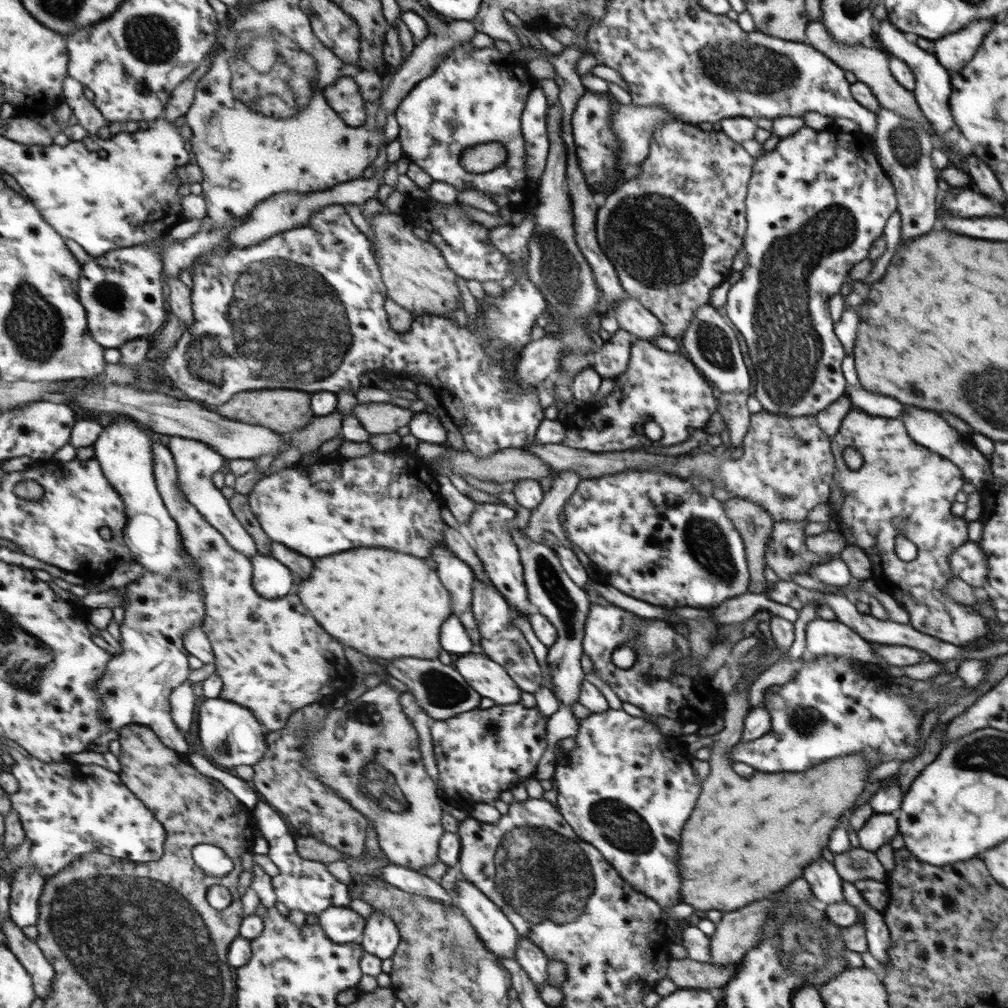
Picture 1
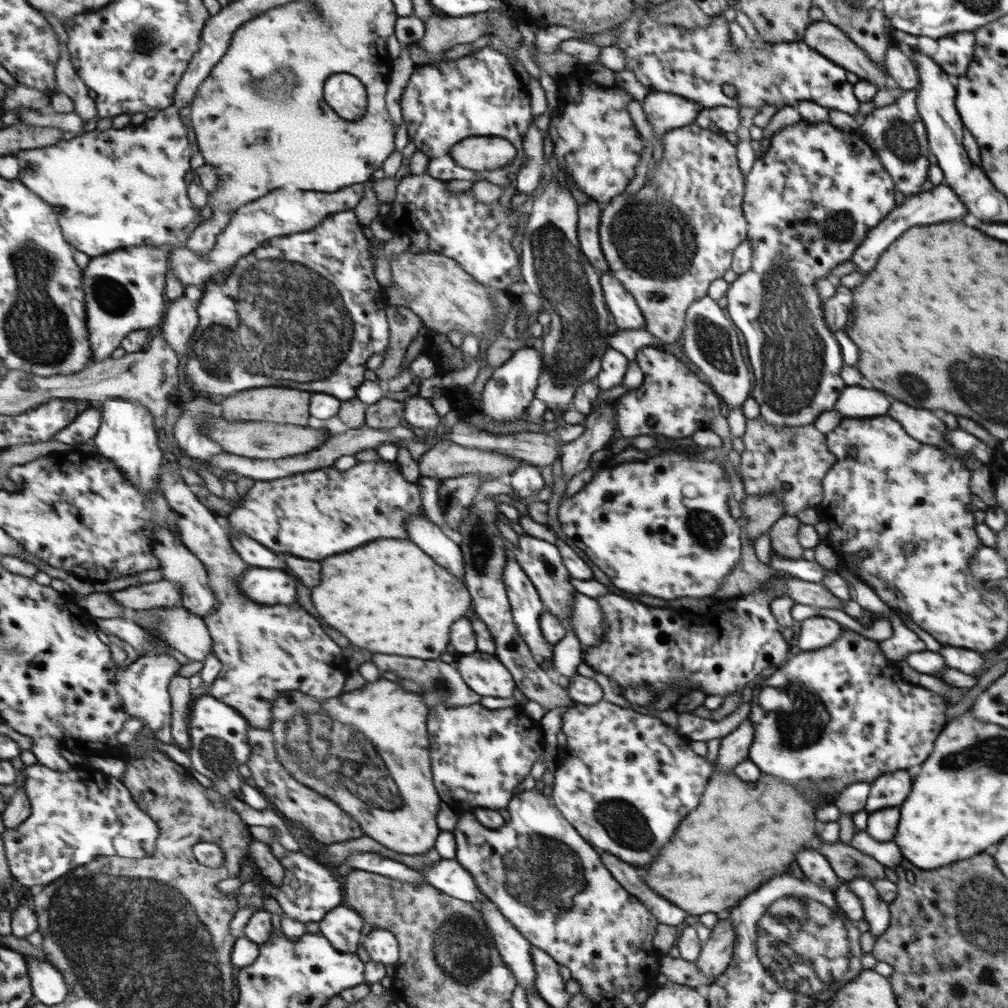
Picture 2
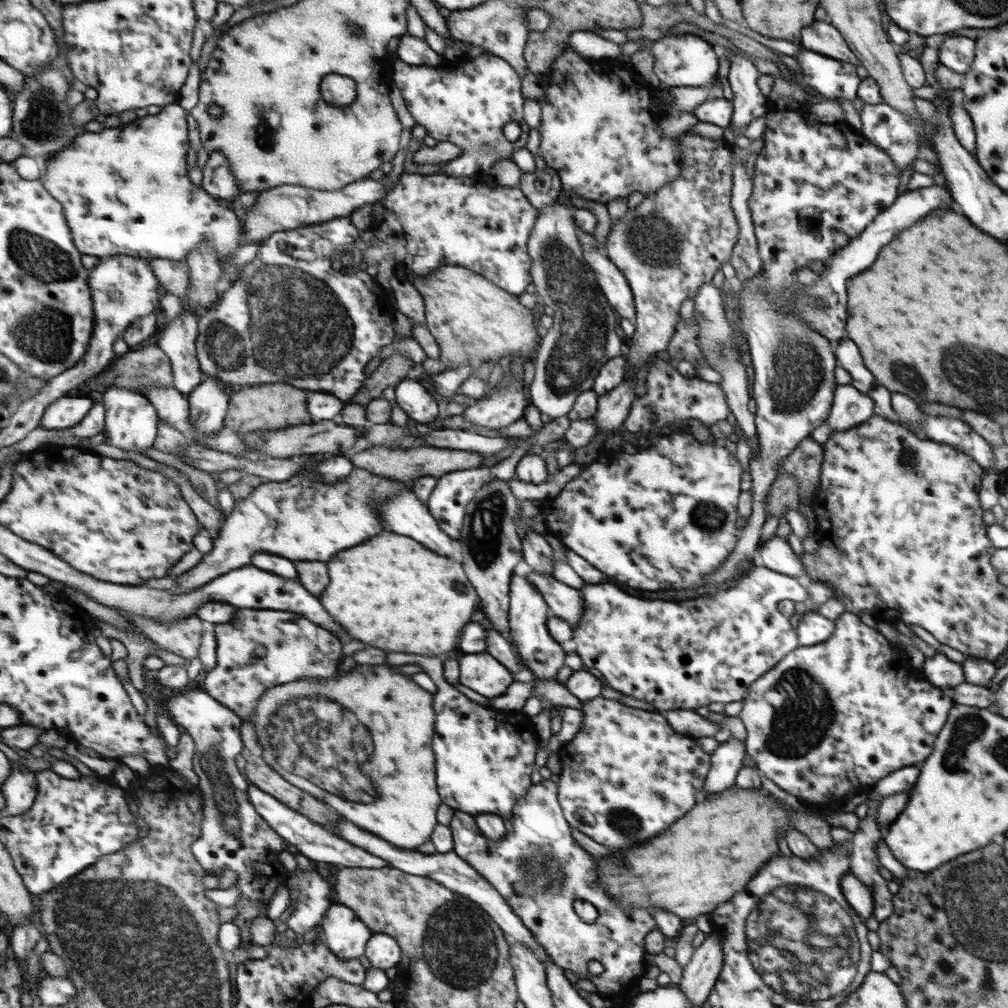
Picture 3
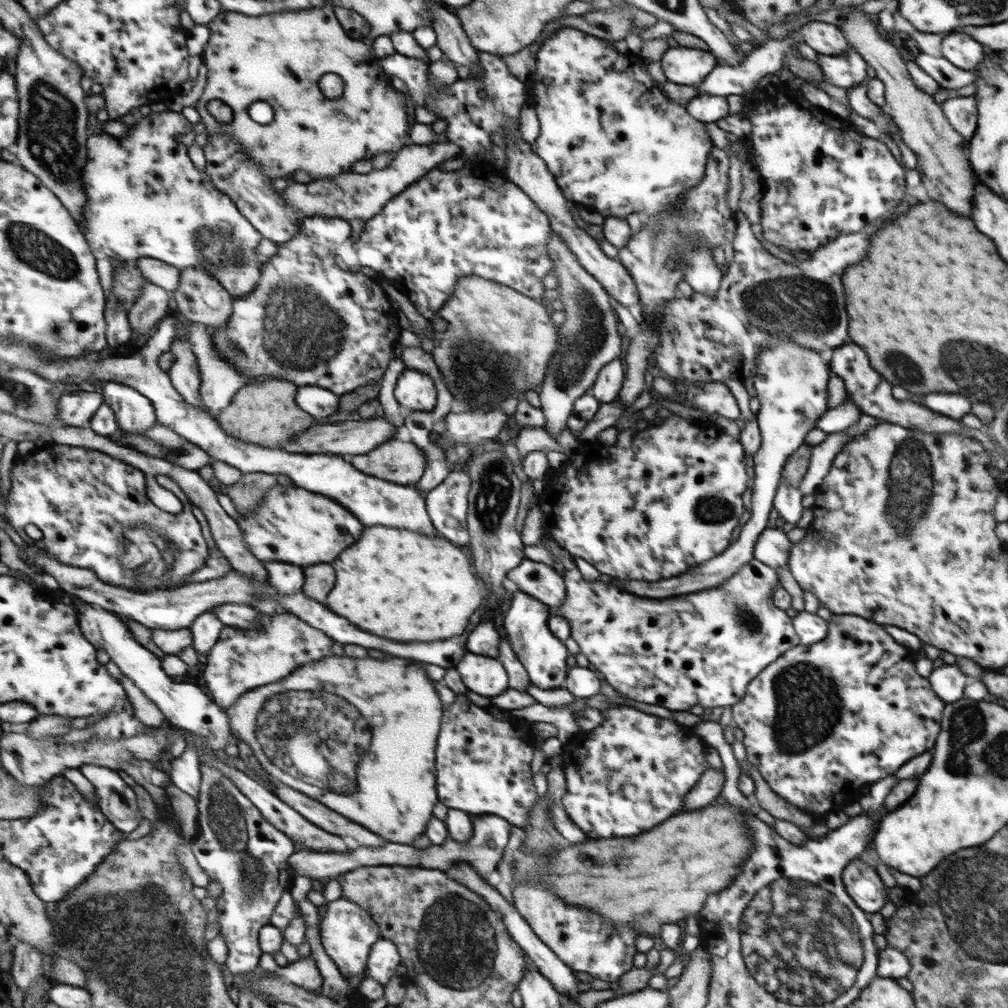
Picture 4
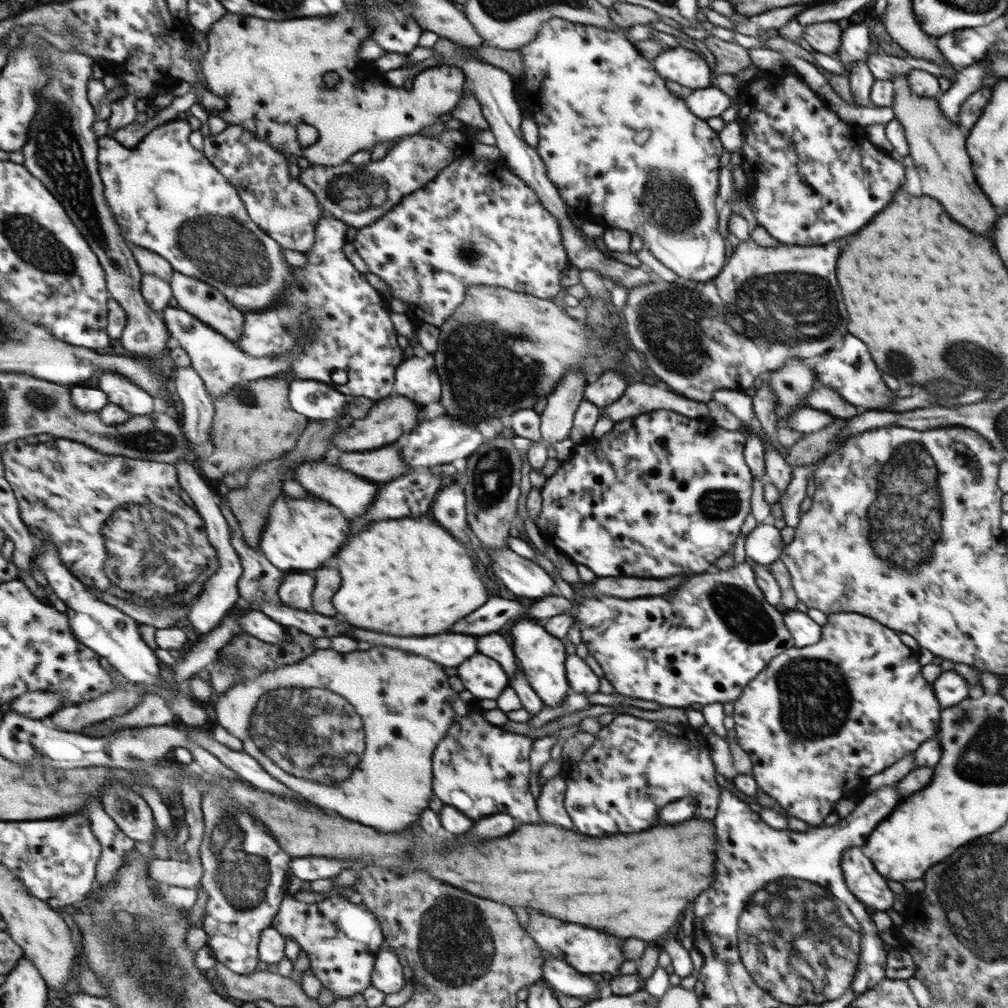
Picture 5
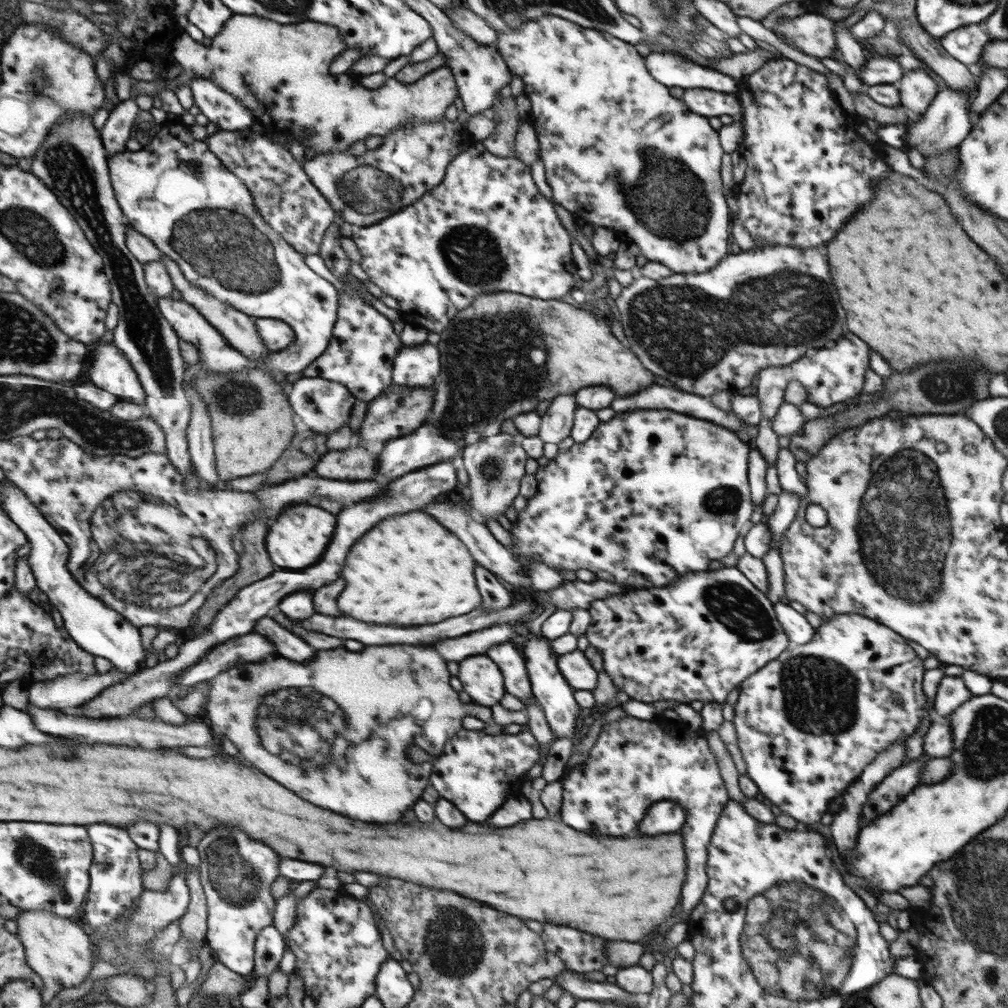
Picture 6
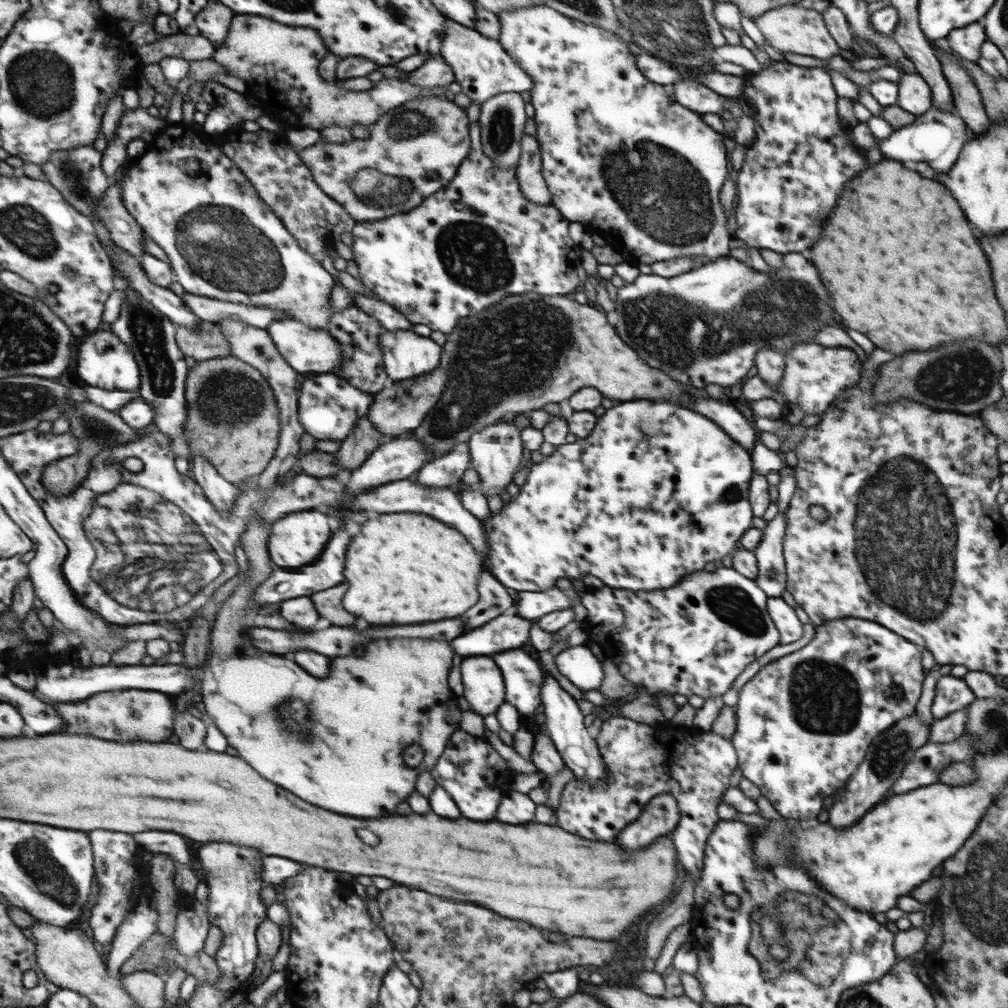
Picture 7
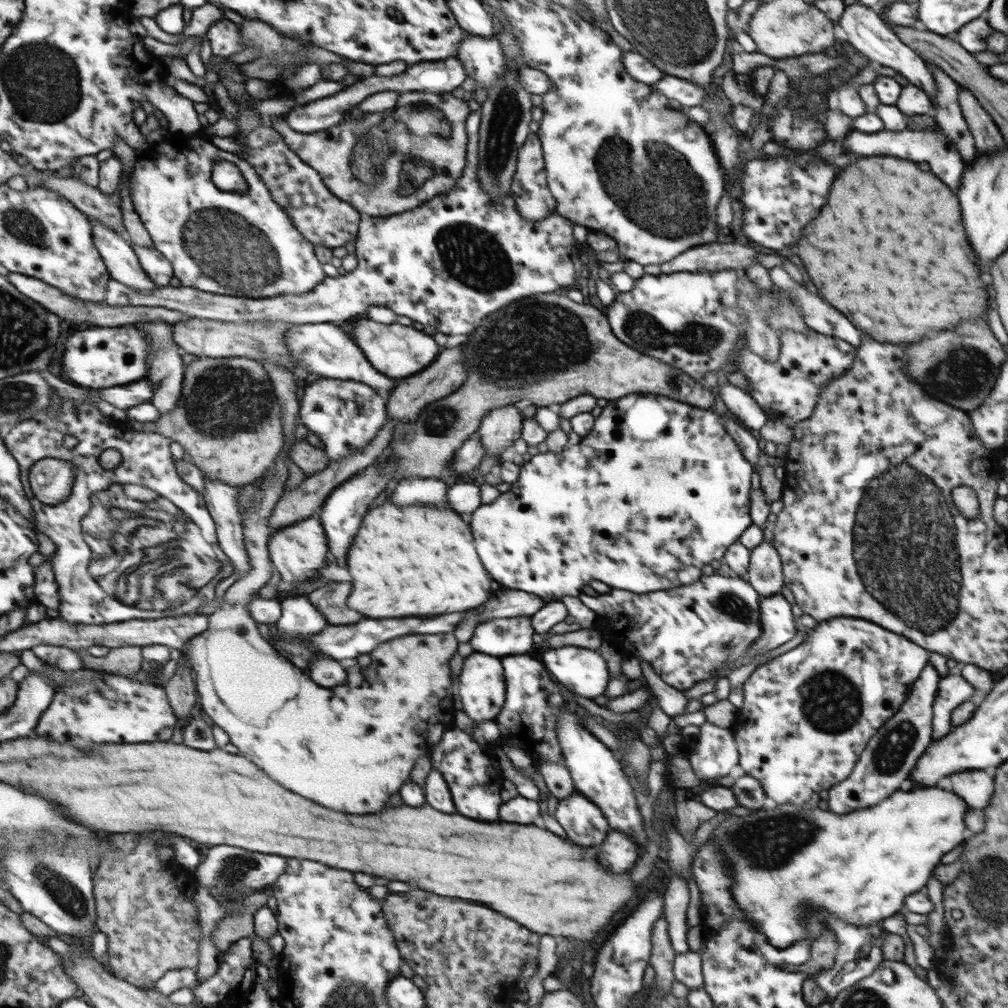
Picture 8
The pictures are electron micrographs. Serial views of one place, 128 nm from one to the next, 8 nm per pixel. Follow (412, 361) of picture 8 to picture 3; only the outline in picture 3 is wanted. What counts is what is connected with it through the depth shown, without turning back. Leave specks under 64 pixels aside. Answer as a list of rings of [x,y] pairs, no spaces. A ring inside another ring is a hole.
[[[407,378],[394,387],[396,406],[407,415],[410,424],[425,424],[435,420],[442,408],[426,391],[421,383]]]

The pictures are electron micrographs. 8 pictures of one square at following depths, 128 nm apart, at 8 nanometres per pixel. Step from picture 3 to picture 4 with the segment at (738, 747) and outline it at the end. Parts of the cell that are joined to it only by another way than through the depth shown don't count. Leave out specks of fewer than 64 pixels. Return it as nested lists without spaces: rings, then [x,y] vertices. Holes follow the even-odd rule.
[[[711,767],[706,768],[700,778],[697,779],[692,790],[685,795],[684,803],[677,814],[683,814],[683,812],[695,812],[697,809],[715,802],[716,796],[722,789],[724,782],[723,767],[720,769],[713,769]]]

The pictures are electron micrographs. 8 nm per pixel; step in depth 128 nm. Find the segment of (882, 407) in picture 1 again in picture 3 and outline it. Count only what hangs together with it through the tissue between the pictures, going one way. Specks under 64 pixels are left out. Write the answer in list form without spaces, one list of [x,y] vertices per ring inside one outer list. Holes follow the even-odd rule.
[[[853,385],[839,386],[838,393],[832,412],[825,420],[831,431],[847,430],[873,415],[873,403],[867,396],[861,396]]]

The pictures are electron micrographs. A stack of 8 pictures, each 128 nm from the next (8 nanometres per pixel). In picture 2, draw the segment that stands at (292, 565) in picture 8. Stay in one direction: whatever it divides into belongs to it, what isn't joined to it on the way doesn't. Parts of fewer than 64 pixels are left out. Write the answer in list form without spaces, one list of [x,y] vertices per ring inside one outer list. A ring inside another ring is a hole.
[[[358,461],[345,472],[327,467],[279,480],[257,481],[239,503],[229,515],[232,528],[229,536],[245,533],[275,552],[289,552],[309,560],[325,560],[371,540],[408,539],[408,531],[404,527],[408,517],[413,514],[425,515],[418,484],[407,482],[399,468],[381,461]],[[162,578],[158,582],[154,583],[143,583],[139,586],[129,587],[123,590],[116,590],[115,592],[107,592],[110,593],[110,596],[116,600],[121,606],[125,608],[129,608],[132,610],[147,610],[147,609],[161,609],[162,607],[172,607],[173,605],[179,604],[182,602],[182,590],[180,584],[176,584],[176,582],[171,582],[170,580],[165,580]]]

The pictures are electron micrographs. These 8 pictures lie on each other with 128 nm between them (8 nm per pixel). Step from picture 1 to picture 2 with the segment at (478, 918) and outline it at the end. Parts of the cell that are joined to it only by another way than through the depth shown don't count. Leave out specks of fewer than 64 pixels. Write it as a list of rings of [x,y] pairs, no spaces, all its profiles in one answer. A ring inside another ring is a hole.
[[[475,901],[472,906],[479,909],[483,915],[484,923],[487,924],[492,940],[495,941],[497,953],[511,969],[512,975],[517,977],[517,984],[525,992],[536,992],[536,964],[531,954],[532,945],[491,901]]]

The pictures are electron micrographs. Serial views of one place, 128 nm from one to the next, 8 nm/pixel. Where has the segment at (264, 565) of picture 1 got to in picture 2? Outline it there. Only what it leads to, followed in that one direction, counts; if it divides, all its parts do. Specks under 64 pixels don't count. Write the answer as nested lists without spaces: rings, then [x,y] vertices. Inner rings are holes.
[[[250,567],[240,580],[240,587],[242,593],[262,605],[297,602],[297,582],[277,568]]]

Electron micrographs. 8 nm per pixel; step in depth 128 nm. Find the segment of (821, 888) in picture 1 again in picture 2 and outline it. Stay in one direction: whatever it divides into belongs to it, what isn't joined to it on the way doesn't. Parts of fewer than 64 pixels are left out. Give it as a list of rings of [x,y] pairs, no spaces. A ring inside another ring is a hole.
[[[801,850],[797,852],[797,864],[801,868],[801,872],[808,876],[809,880],[817,882],[821,887],[827,887],[831,891],[835,891],[839,887],[839,880],[827,860],[819,852],[815,850]]]

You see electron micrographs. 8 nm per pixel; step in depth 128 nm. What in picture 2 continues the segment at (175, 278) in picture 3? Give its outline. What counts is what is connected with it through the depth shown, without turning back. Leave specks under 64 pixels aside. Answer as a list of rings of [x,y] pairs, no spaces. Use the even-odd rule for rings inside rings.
[[[361,183],[352,184],[351,187],[337,192],[306,190],[289,192],[285,188],[272,190],[267,196],[244,204],[237,209],[237,212],[233,212],[228,227],[217,237],[215,248],[206,255],[198,255],[189,245],[176,248],[170,256],[170,271],[182,280],[185,287],[189,284],[201,286],[215,274],[232,268],[241,257],[250,255],[272,238],[313,230],[319,226],[322,219],[328,219],[337,212],[352,211],[361,197],[363,197]]]

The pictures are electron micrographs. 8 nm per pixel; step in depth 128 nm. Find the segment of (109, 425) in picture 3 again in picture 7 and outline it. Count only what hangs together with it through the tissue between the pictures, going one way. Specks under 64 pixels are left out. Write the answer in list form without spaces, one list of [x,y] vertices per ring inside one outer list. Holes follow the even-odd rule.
[[[97,332],[97,334],[85,337],[77,350],[77,374],[81,380],[85,378],[85,384],[113,390],[125,390],[127,392],[140,391],[142,376],[140,362],[136,354],[129,349],[129,345],[121,341],[117,334],[110,332]]]

